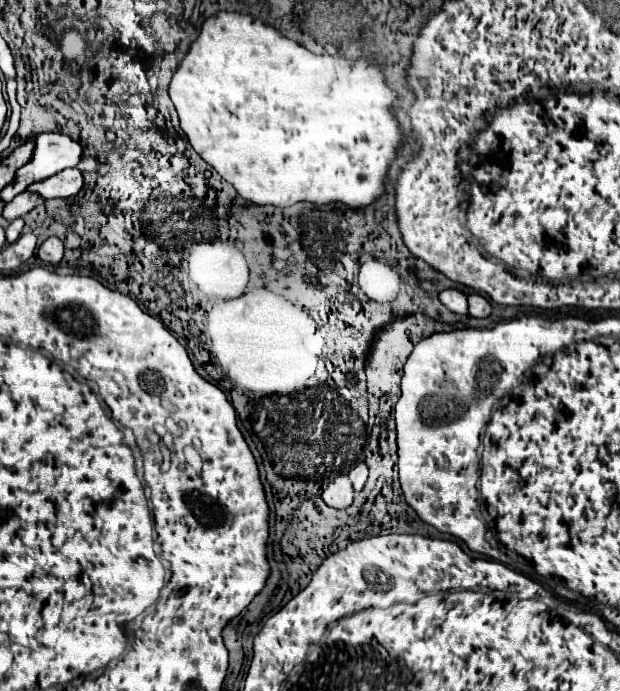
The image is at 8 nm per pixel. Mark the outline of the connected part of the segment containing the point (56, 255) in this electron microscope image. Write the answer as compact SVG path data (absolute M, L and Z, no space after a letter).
M48 238L40 248L38 248L38 258L46 264L60 264L64 256L64 244L58 238Z

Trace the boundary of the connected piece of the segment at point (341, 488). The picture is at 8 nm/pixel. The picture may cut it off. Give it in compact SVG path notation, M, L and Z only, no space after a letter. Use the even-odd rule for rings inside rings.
M338 474L334 476L326 488L322 490L322 500L332 506L332 508L348 508L354 500L354 490L352 490L352 482L346 474Z

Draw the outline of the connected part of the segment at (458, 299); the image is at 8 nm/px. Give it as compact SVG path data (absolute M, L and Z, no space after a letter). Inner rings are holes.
M456 288L442 290L438 298L440 298L440 302L442 302L450 312L454 312L454 314L464 316L464 314L468 312L468 300L466 300L466 296L464 296L460 290L456 290Z

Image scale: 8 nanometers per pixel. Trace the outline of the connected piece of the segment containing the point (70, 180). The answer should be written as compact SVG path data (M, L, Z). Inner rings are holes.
M78 168L62 170L50 178L30 184L26 190L40 194L42 198L70 198L76 196L82 188L82 172Z

